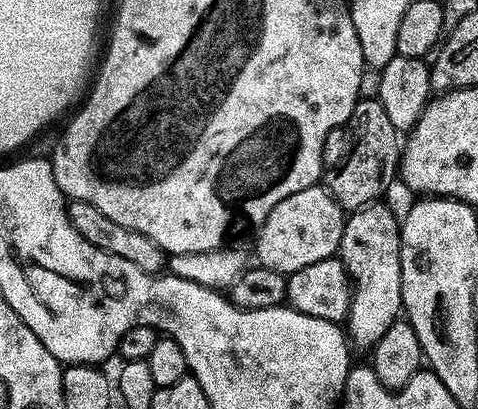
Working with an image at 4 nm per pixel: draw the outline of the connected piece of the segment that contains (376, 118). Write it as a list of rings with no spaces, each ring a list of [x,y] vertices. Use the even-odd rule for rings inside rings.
[[[358,98],[351,128],[353,127],[353,152],[345,159],[345,164],[338,171],[333,171],[327,180],[329,192],[345,209],[364,207],[366,203],[378,200],[399,171],[402,144],[395,125],[391,125],[391,117],[387,117],[387,109],[383,109],[380,98]]]

